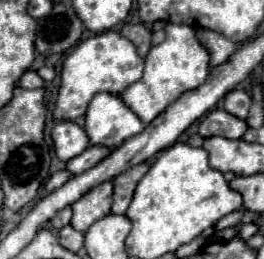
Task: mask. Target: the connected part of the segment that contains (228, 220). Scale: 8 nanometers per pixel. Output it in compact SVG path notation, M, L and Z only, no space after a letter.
M235 210L235 212L231 212L229 216L221 218L221 220L217 222L217 230L223 230L223 228L227 228L227 226L237 226L237 224L241 222L241 218L243 218L243 212L245 212L245 210Z

